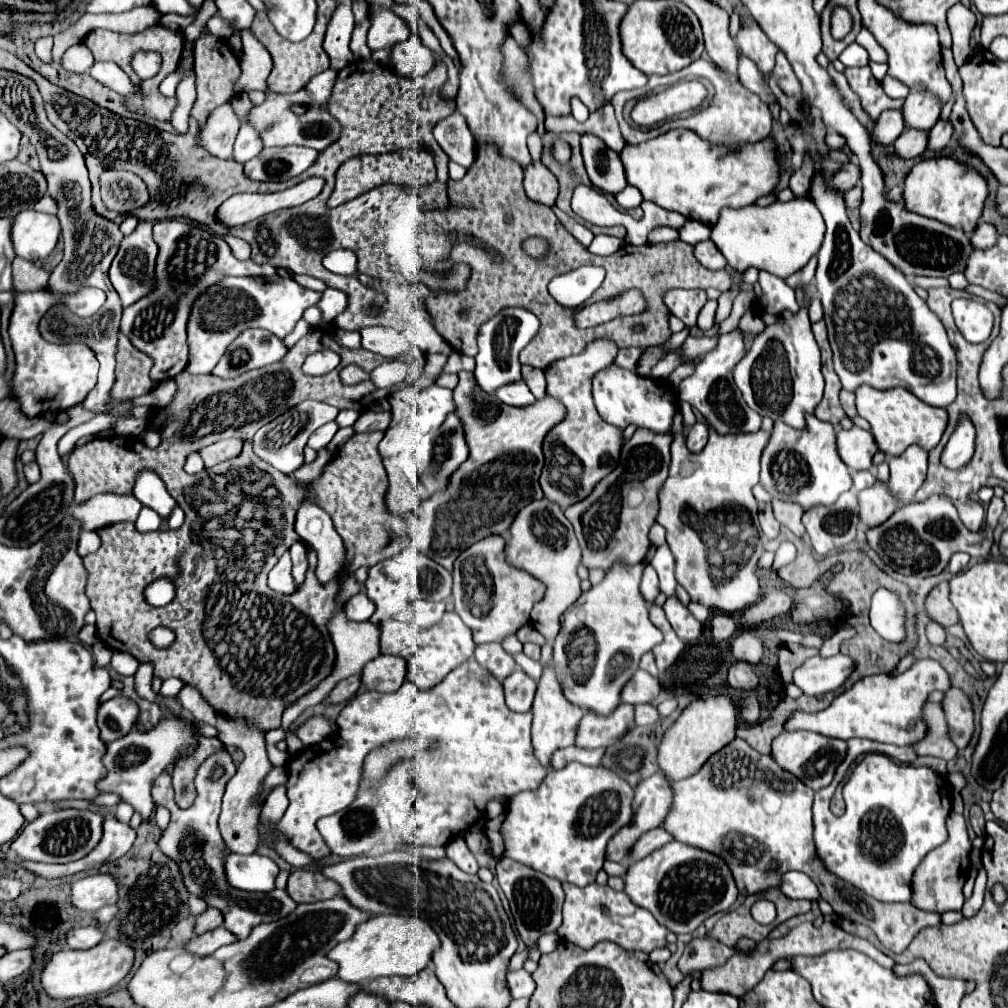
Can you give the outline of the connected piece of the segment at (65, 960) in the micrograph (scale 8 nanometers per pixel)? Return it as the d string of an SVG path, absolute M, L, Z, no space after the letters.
M104 938L98 946L88 950L60 950L50 956L40 972L42 990L56 1000L70 1000L88 994L100 994L114 988L132 968L134 954L122 942Z

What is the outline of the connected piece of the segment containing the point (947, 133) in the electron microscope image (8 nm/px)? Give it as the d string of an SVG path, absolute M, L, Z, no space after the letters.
M938 120L936 126L928 132L928 150L942 150L952 136L952 126L948 120Z

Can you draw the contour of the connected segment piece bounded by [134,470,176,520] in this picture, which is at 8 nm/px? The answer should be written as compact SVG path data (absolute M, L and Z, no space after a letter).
M144 470L138 474L134 496L142 502L142 506L156 510L164 520L168 520L170 512L176 506L176 500L168 494L164 482L160 482L160 478L156 478L156 474L152 474L150 470Z

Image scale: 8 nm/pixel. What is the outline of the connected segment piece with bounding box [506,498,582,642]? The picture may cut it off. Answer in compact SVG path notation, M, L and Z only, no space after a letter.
M534 500L528 506L524 506L512 526L510 526L510 536L508 536L508 560L514 566L520 566L528 570L532 576L540 578L546 584L546 594L544 598L534 606L532 610L532 626L548 640L552 642L560 630L560 616L562 612L580 598L580 578L576 574L578 564L580 564L580 546L576 542L572 524L566 520L564 510L546 500Z

